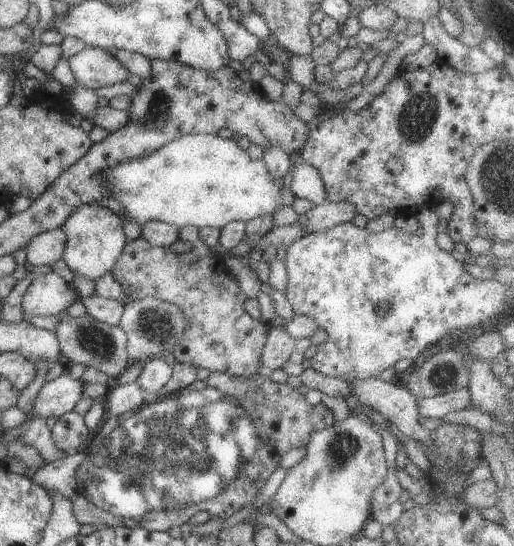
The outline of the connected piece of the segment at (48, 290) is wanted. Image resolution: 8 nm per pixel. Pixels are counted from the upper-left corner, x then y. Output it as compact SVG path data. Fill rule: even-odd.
M51 271L35 276L22 297L22 313L27 320L30 317L57 315L76 302L79 296L76 293L60 274Z

